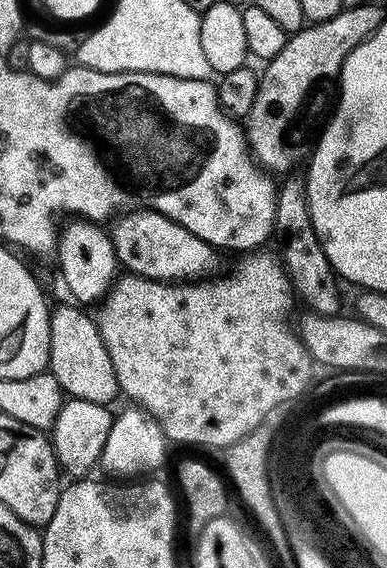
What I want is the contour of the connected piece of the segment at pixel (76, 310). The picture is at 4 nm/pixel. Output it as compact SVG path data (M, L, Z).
M78 304L54 306L51 313L51 359L49 372L61 383L64 394L76 401L88 401L110 406L114 397L120 396L117 371L113 371L113 359L105 351L105 343L99 334L94 316Z

